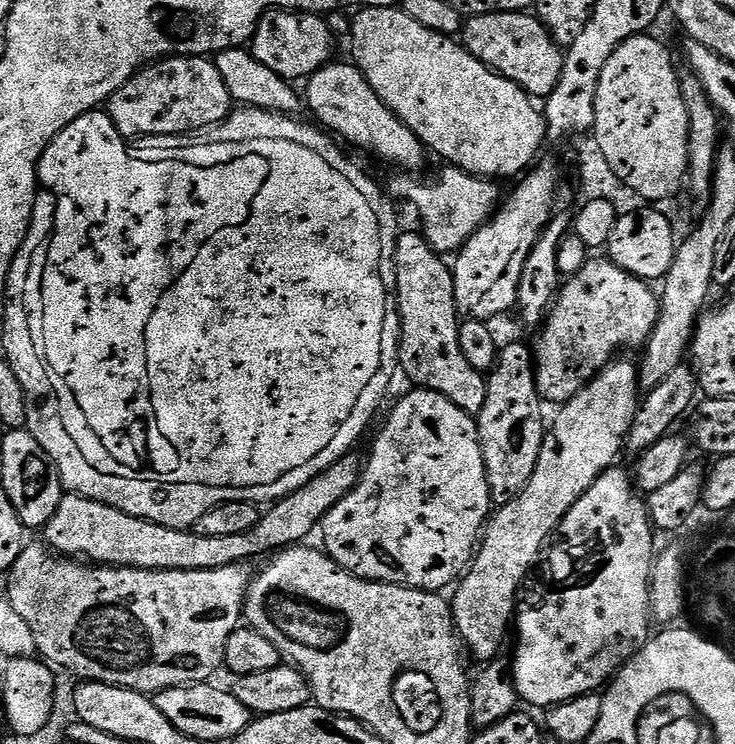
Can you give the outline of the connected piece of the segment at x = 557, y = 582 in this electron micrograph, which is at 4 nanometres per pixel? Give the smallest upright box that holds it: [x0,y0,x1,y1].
[510,466,654,710]

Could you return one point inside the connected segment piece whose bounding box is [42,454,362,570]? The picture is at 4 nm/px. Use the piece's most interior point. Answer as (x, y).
(81, 528)

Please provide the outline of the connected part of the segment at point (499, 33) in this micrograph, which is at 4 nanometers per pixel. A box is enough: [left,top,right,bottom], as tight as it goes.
[462,11,565,98]

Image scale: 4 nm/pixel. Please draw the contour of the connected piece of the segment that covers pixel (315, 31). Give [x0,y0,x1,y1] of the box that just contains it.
[250,10,334,82]

